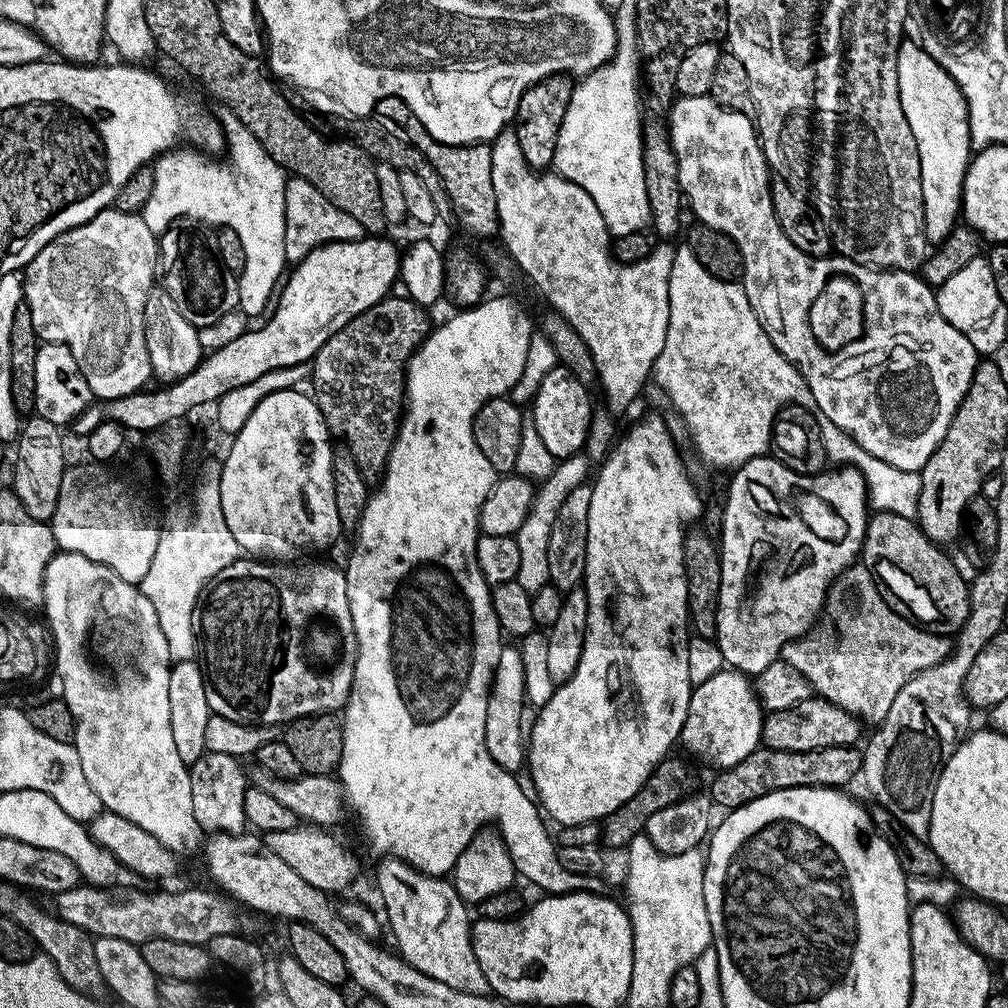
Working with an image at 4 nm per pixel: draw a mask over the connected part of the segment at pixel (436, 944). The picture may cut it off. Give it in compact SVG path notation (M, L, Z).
M393 855L383 857L379 862L376 888L380 891L381 902L388 907L386 924L392 927L399 955L410 966L414 966L414 970L438 982L446 982L446 986L454 990L485 995L489 986L471 942L472 924L468 920L470 908L452 885L451 879L420 872Z

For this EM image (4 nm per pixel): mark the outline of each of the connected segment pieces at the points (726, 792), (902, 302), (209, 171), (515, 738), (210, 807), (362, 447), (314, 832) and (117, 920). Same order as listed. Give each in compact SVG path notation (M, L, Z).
M830 746L822 750L774 750L773 748L759 747L738 766L717 771L712 780L710 796L717 805L724 810L740 808L749 804L754 798L762 798L778 790L791 788L838 788L843 789L852 779L859 777L862 772L862 752L859 747L843 748Z
M711 95L707 96L680 96L673 103L666 116L668 126L668 137L672 139L672 149L678 160L678 182L683 199L692 207L695 219L699 223L724 232L737 244L744 259L744 274L742 287L758 322L762 322L762 330L774 342L774 346L783 354L792 365L802 374L810 394L814 394L816 403L815 411L833 420L834 425L840 427L846 434L857 440L858 446L869 456L881 459L890 466L899 470L919 472L926 466L930 454L942 442L966 390L970 390L970 382L974 378L974 370L978 363L978 354L964 335L938 310L936 293L933 285L928 284L916 272L893 272L891 270L877 270L867 268L864 264L855 264L852 260L846 260L839 254L831 254L826 257L810 257L798 250L790 239L786 238L782 226L778 224L775 217L774 206L771 202L771 190L769 188L770 169L768 160L764 157L764 150L760 147L760 137L754 127L752 116L741 112L731 112L729 108L721 108Z
M224 110L221 113L218 119L224 130L228 164L211 164L203 160L208 158L199 151L163 153L155 161L154 194L150 194L150 202L146 202L142 215L146 226L157 234L163 234L185 218L205 226L216 224L220 228L234 230L234 234L242 238L242 250L246 250L246 266L238 276L238 308L250 318L263 317L269 311L270 301L289 263L286 258L284 213L286 173L278 162L274 162L274 158L270 158L270 154L266 154L262 142L258 142L258 138L242 126L233 112Z
M501 647L498 654L498 666L492 671L492 687L488 689L486 702L486 750L490 750L490 758L502 766L502 770L513 774L519 773L526 764L526 720L524 724L524 708L526 709L526 678L524 677L523 654L519 647Z
M204 751L198 762L190 765L190 798L194 802L194 818L198 818L201 829L208 834L230 832L240 834L245 831L248 819L244 809L244 799L250 787L250 780L244 777L241 761L230 754L214 754Z
M387 295L379 300L370 310L358 314L338 334L326 341L310 364L311 395L320 407L324 423L333 437L341 436L343 447L350 450L358 470L365 478L379 477L383 473L388 459L388 451L396 439L398 425L402 419L402 409L406 404L406 365L409 356L419 348L420 343L429 334L427 307L415 304L414 301Z
M297 826L290 830L263 833L262 839L267 848L274 850L274 854L278 854L278 858L282 858L282 862L286 862L286 866L295 870L305 882L310 882L310 886L335 894L346 891L355 882L360 864L332 834L319 826Z
M77 886L55 893L54 911L66 922L95 938L122 938L142 945L150 938L174 938L174 942L208 945L222 934L236 932L236 912L215 891L188 888L185 892L143 892L143 887Z

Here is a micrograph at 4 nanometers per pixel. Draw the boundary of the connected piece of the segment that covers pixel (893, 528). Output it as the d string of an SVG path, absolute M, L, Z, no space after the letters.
M873 511L868 517L868 533L864 535L862 549L864 567L872 569L878 594L899 616L915 621L921 628L939 636L955 637L970 614L970 585L962 580L954 568L949 553L927 536L919 523L910 517L900 517L890 512Z

